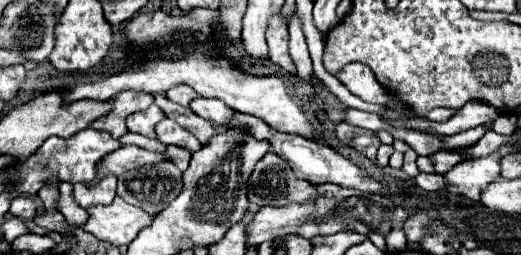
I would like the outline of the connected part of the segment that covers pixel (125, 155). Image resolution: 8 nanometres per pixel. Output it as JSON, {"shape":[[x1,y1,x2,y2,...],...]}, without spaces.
{"shape":[[135,145,119,147,115,153,109,153,107,157,103,157,103,161,99,161,99,177,95,177,95,181,87,183,87,187,95,187,107,175,121,175,129,169,137,169,137,167,143,167,143,165,153,165,153,163,159,163,163,159,165,159,163,153,145,151,145,149,135,147]]}

